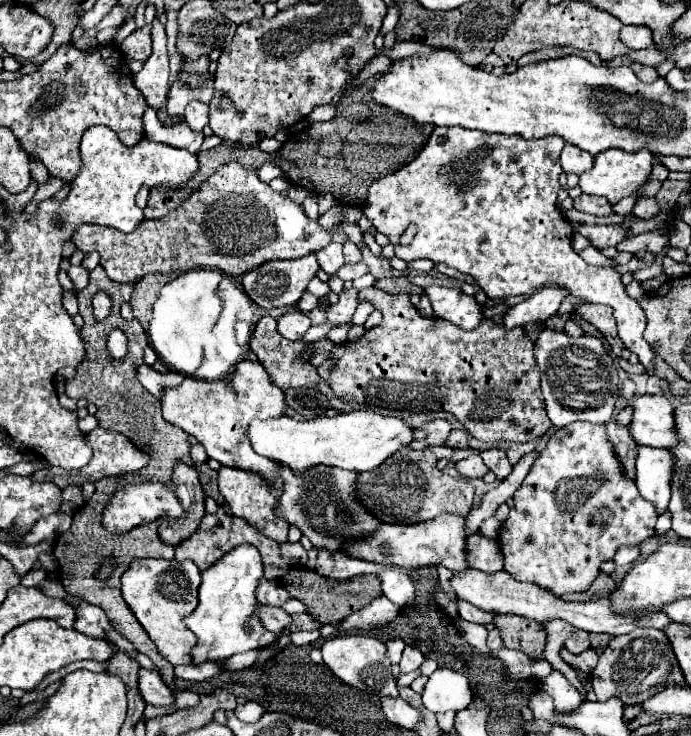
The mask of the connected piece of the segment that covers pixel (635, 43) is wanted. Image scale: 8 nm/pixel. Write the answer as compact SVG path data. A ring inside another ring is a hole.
M628 26L620 30L620 40L628 46L628 48L648 48L654 40L652 40L652 32L648 32L648 28L644 26Z

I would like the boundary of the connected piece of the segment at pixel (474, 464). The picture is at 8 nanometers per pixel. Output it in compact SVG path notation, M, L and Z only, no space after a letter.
M470 456L470 458L466 458L466 460L456 462L456 470L458 470L458 474L460 474L462 478L466 478L466 480L482 478L482 476L488 472L488 468L486 468L486 464L480 460L480 456Z

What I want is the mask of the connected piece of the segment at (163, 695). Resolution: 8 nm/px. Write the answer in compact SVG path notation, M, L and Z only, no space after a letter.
M140 670L140 682L138 682L140 694L142 698L152 704L152 706L164 706L164 708L174 708L174 694L170 692L170 688L162 682L162 678L158 676L158 672Z

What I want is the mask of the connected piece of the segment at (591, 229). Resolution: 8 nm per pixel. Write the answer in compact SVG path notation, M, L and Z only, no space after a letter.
M580 224L578 232L582 236L586 236L596 248L608 248L608 246L616 246L618 242L624 240L624 228L620 224Z

